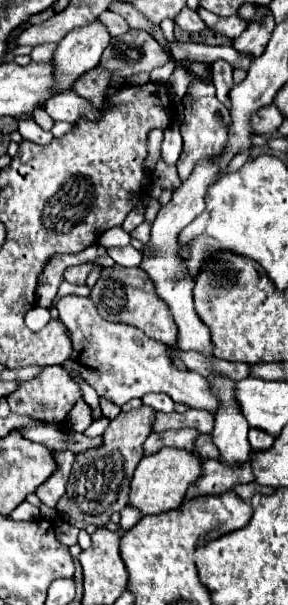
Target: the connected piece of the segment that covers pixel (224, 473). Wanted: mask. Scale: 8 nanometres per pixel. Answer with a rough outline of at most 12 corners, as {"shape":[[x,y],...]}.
{"shape":[[204,460],[186,500],[218,496],[254,480],[250,464],[234,470]]}

